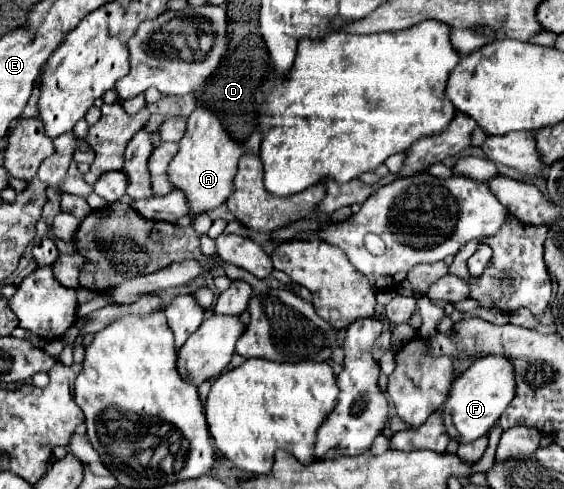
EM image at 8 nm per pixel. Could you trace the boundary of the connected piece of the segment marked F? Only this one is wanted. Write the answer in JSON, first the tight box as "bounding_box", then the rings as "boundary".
{"bounding_box":[443,356,515,444],"boundary":[[[485,356],[475,360],[463,374],[455,378],[451,384],[451,394],[447,402],[443,404],[443,414],[451,414],[451,422],[455,430],[447,430],[447,436],[451,440],[457,440],[459,444],[473,442],[489,432],[491,426],[497,424],[503,410],[511,404],[515,398],[515,374],[509,358],[503,356]]]}

